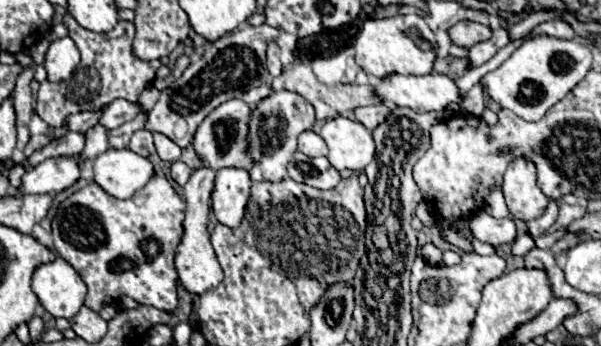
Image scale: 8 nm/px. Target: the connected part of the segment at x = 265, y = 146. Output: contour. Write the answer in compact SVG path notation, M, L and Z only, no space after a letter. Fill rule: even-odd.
M276 91L262 99L250 119L250 149L254 167L250 169L252 181L282 181L286 179L286 165L296 151L296 139L302 131L314 127L314 109L304 97L292 91Z

